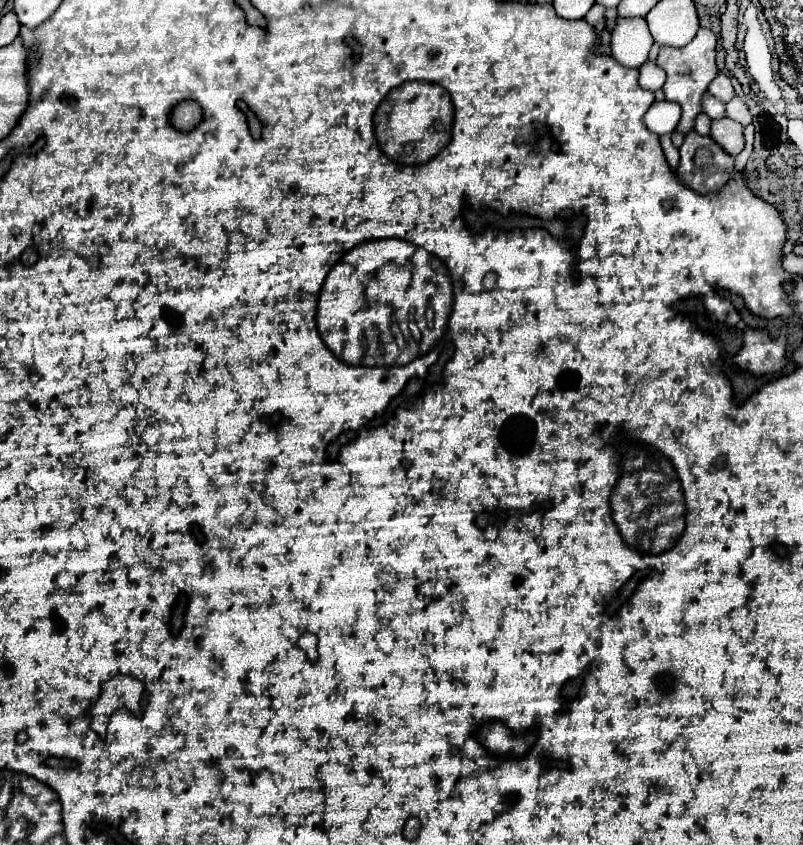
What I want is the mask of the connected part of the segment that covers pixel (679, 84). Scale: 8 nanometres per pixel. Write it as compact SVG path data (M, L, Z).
M699 28L697 36L683 48L669 48L669 46L663 46L659 50L659 56L657 56L657 66L661 66L665 72L667 72L667 82L663 86L663 92L667 96L667 100L673 100L681 106L683 114L681 114L681 120L679 120L679 126L677 130L687 134L689 130L693 130L693 122L695 122L695 116L701 112L701 96L703 92L707 90L709 82L715 78L717 74L717 66L715 66L715 44L717 44L717 36L707 30L707 28Z

